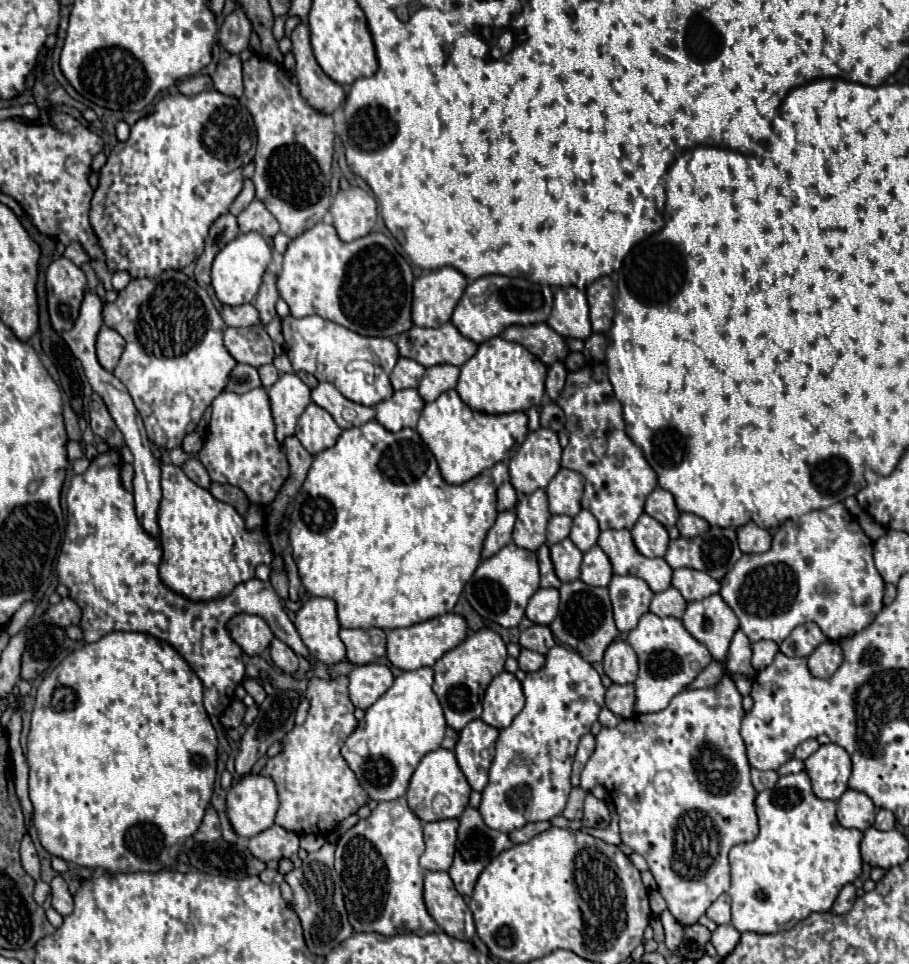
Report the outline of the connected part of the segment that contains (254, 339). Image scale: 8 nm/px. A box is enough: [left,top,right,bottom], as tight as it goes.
[224,325,274,369]

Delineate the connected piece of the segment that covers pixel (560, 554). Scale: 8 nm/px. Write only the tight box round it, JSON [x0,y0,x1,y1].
[550,539,582,581]

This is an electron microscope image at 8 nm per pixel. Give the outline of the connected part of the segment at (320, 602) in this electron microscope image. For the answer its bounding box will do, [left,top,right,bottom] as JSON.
[294,597,346,665]

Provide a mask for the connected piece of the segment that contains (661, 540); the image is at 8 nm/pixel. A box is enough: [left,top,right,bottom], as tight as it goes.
[632,513,670,557]

